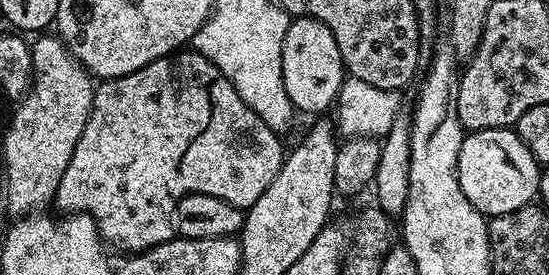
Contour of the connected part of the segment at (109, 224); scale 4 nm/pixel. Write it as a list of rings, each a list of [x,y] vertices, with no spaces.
[[[180,49],[125,77],[105,79],[96,86],[89,121],[85,121],[85,129],[81,133],[81,141],[77,141],[77,149],[73,149],[73,157],[69,157],[69,169],[65,169],[65,177],[61,177],[61,185],[57,185],[53,203],[54,206],[59,206],[60,212],[63,213],[92,215],[99,227],[100,235],[112,248],[120,252],[150,251],[152,247],[176,238],[175,207],[181,197],[193,193],[205,193],[209,197],[221,197],[221,201],[229,201],[229,205],[237,205],[244,209],[251,207],[253,201],[257,201],[257,197],[261,197],[261,193],[269,189],[269,181],[273,181],[273,177],[277,177],[281,169],[285,158],[285,147],[283,151],[283,143],[279,139],[282,139],[280,132],[269,129],[269,125],[265,125],[265,121],[261,121],[261,117],[257,117],[257,113],[253,113],[253,109],[245,105],[245,101],[241,101],[241,93],[233,89],[225,73],[221,73],[221,69],[213,65],[213,61],[198,55],[194,49]]]

